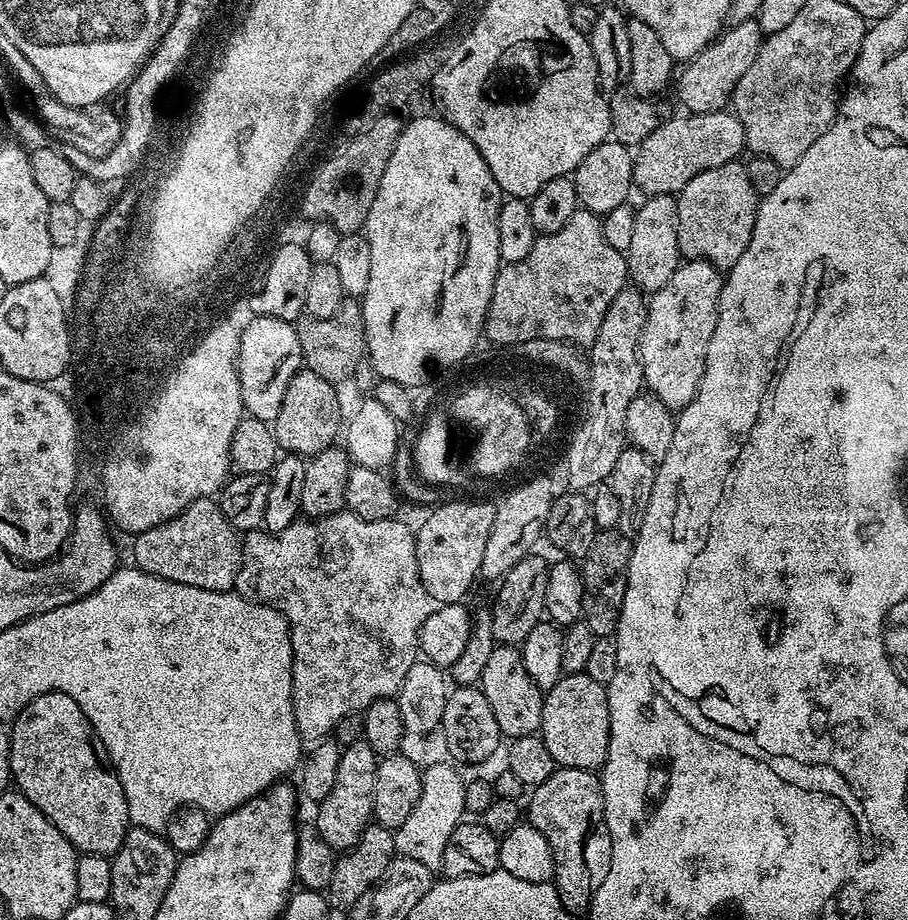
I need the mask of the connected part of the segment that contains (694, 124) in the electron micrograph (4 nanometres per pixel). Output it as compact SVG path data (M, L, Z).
M721 110L710 113L687 113L670 116L643 140L634 152L633 185L645 195L673 195L679 193L691 178L702 170L733 163L746 148L745 130L735 113Z

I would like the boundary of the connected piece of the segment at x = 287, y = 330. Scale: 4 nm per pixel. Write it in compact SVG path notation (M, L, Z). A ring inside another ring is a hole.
M257 315L251 319L245 328L239 329L240 345L236 355L238 386L245 413L251 419L271 422L278 418L278 410L282 410L282 398L286 398L286 386L290 386L290 378L301 371L304 363L302 347L299 346L293 321Z

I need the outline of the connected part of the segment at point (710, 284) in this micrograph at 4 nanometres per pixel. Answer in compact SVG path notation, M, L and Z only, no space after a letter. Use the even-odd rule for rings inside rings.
M688 260L681 263L670 278L670 282L666 282L666 286L662 286L657 292L651 293L647 301L648 317L640 339L640 365L647 391L657 396L668 408L673 410L685 408L700 388L700 380L704 377L706 350L714 334L716 315L720 313L723 285L724 276L721 269L705 260Z

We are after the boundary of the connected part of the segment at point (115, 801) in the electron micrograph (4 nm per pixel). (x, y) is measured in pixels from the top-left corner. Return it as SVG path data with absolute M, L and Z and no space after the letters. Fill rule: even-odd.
M43 692L32 699L32 708L28 708L28 712L20 716L20 724L16 724L11 779L20 793L70 841L77 853L111 858L122 846L130 827L126 794L118 774L112 769L106 746L102 746L74 698L61 692Z

